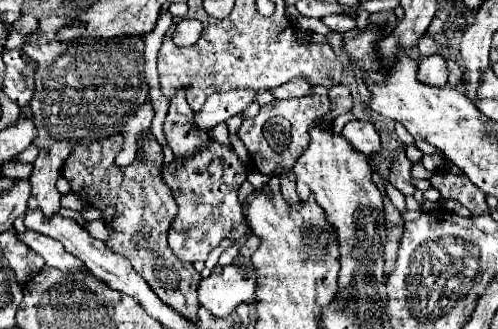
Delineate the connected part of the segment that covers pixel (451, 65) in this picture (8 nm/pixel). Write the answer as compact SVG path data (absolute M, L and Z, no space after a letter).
M447 58L447 68L449 68L449 84L451 84L451 86L457 86L457 84L461 82L463 68L461 68L453 58Z

